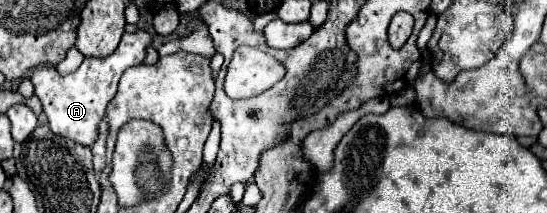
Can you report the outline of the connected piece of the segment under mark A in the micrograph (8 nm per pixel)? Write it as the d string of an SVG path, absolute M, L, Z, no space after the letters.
M136 30L124 34L118 48L104 58L86 58L74 72L62 76L54 66L36 66L32 70L34 92L44 106L48 124L54 134L70 138L82 146L92 146L98 138L98 124L104 118L108 102L116 96L118 80L122 72L130 66L142 64L146 58L146 48L152 44L152 34L146 30Z

